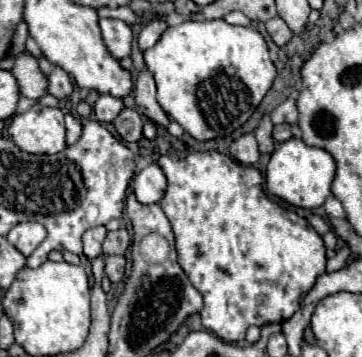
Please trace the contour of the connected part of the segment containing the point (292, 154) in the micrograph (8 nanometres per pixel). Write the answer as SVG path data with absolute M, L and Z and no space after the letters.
M289 139L275 147L267 163L267 191L295 207L315 209L331 195L331 181L335 177L333 157L319 147L309 147L301 139Z

